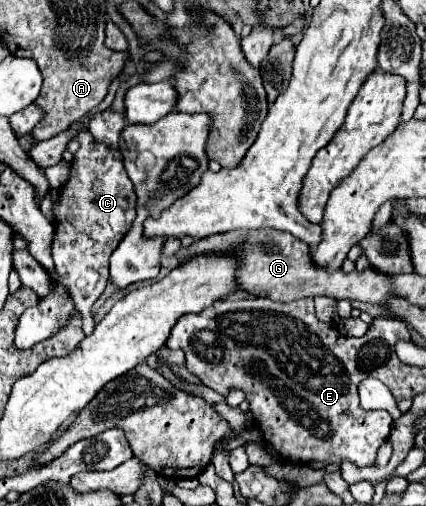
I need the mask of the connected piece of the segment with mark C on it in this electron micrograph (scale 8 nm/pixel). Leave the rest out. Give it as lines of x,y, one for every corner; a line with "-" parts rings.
89,131
79,133
77,139
81,149
75,153
69,181
61,187
61,199
53,209
53,263
57,281
71,293
77,311
83,313
83,331
89,333
95,327
91,307
109,281
109,257
137,217
137,195
119,151
97,143

